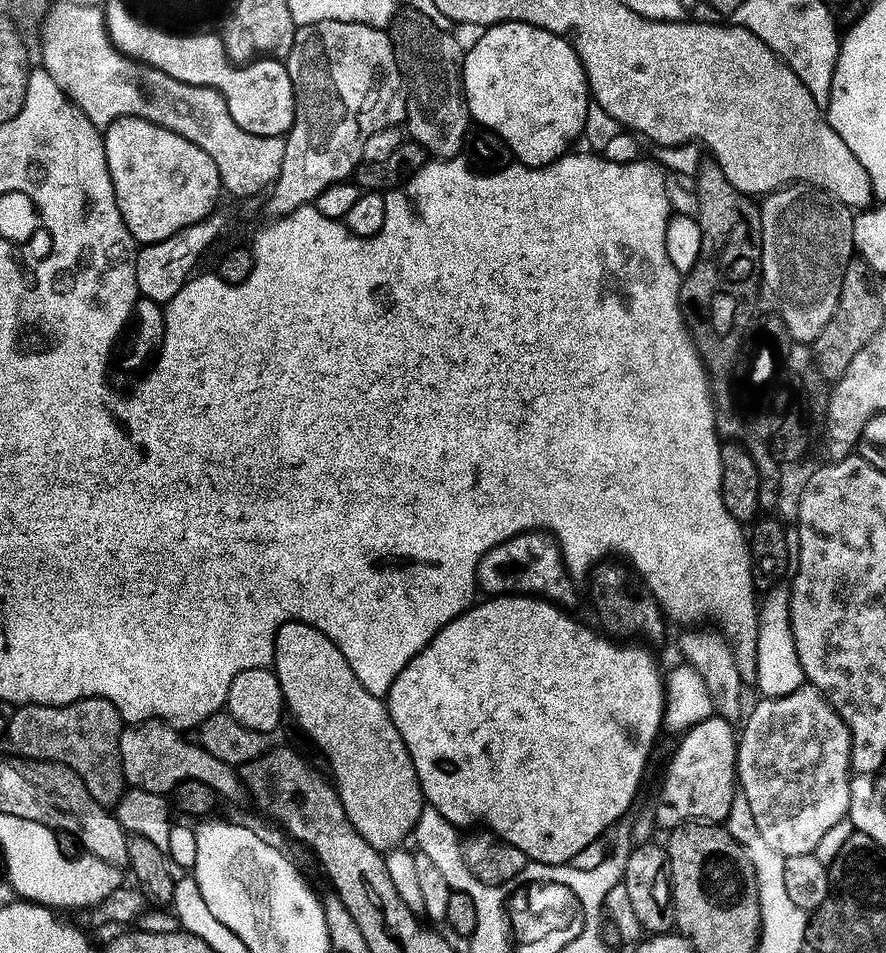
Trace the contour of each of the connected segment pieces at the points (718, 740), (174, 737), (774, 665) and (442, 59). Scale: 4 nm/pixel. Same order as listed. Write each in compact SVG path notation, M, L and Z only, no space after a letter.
M713 718L702 721L698 726L694 726L689 732L683 733L679 737L680 745L676 748L676 753L672 756L672 761L667 761L666 767L662 772L662 781L664 785L660 788L660 793L656 796L656 820L664 827L664 830L671 830L677 828L681 822L724 822L730 814L731 804L734 802L738 793L738 781L736 779L736 745L738 743L737 737L734 735L733 725L723 718Z
M145 720L133 723L125 727L120 733L120 765L124 767L124 778L133 789L143 790L148 794L168 794L173 788L177 788L183 780L197 780L206 782L221 797L228 800L236 800L240 795L245 795L246 788L242 783L237 769L226 762L218 762L214 754L210 754L206 749L200 747L199 743L183 740L181 733L170 724L165 724L158 720Z
M779 586L763 597L758 608L758 642L756 643L756 679L754 687L761 697L785 696L805 687L804 671L798 662L798 650L794 650L794 634L790 622L791 591Z
M403 7L390 25L390 35L406 95L404 115L411 143L421 144L429 157L451 160L459 157L468 136L468 104L464 101L464 53L449 30L438 30L426 14Z

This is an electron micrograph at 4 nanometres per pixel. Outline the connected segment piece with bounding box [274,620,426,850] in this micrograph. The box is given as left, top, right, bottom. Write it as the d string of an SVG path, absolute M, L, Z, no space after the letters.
M301 620L283 624L276 632L274 671L290 716L324 751L325 758L332 765L331 779L354 830L358 830L358 834L362 834L370 846L381 850L392 850L403 845L400 843L409 839L424 812L426 801L420 788L420 779L414 770L414 762L406 750L406 742L402 742L402 734L398 734L390 718L387 703L381 697L370 694L370 690L366 690L366 686L354 678L350 662L346 662L342 650L338 650L334 641L326 638L322 630L304 624Z

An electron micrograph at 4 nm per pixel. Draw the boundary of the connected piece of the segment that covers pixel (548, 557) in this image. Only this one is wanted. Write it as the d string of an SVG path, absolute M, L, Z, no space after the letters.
M547 530L520 532L495 544L480 560L478 584L488 594L523 594L551 600L565 610L575 609L580 596L576 593L577 581L564 565L564 555L555 536Z

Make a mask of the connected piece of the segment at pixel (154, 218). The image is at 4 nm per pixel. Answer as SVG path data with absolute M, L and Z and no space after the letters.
M120 116L103 129L102 135L118 210L137 245L162 242L162 238L170 238L170 234L178 234L178 230L202 222L217 211L216 199L222 196L218 166L214 166L210 154L198 150L194 142L186 142L186 138L137 116Z

